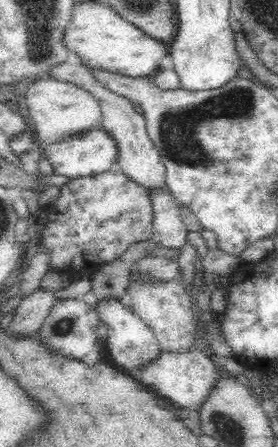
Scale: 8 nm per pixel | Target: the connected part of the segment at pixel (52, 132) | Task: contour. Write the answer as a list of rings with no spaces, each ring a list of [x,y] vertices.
[[[40,77],[28,86],[24,99],[26,112],[34,120],[34,127],[44,145],[63,142],[67,137],[101,125],[104,114],[101,101],[86,86],[54,77]]]

